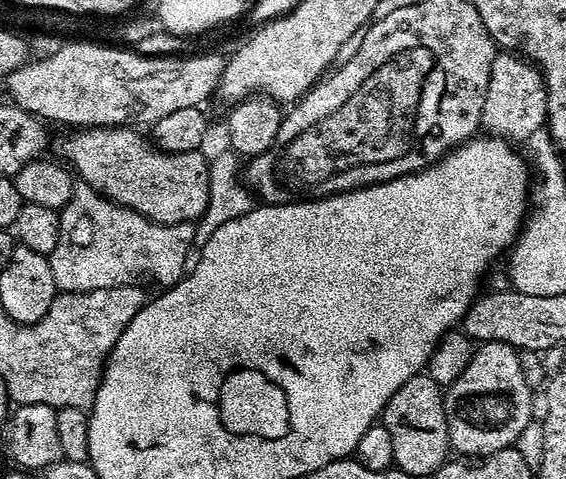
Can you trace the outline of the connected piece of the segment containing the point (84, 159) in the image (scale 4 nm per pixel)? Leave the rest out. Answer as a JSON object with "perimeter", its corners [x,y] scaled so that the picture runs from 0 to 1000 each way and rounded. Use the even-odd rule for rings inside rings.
{"perimeter":[[[155,265],[134,271],[118,290],[118,332],[124,355],[145,380],[196,418],[212,432],[240,441],[269,466],[345,466],[357,457],[366,436],[369,415],[369,353],[367,326],[350,315],[283,315],[265,288],[251,282],[251,271],[228,265]]]}

